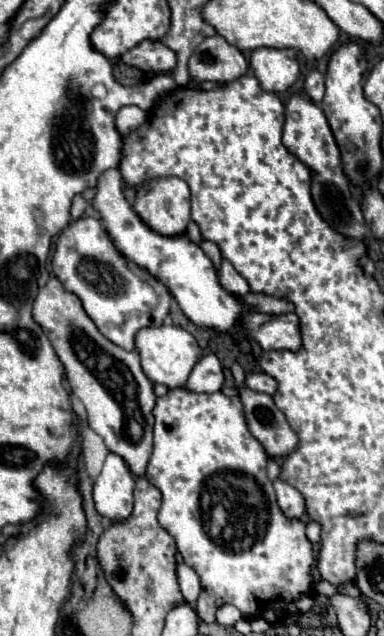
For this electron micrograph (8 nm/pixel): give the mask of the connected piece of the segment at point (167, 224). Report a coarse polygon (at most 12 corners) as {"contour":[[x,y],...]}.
{"contour":[[176,176],[144,180],[134,210],[158,234],[184,234],[190,188]]}

